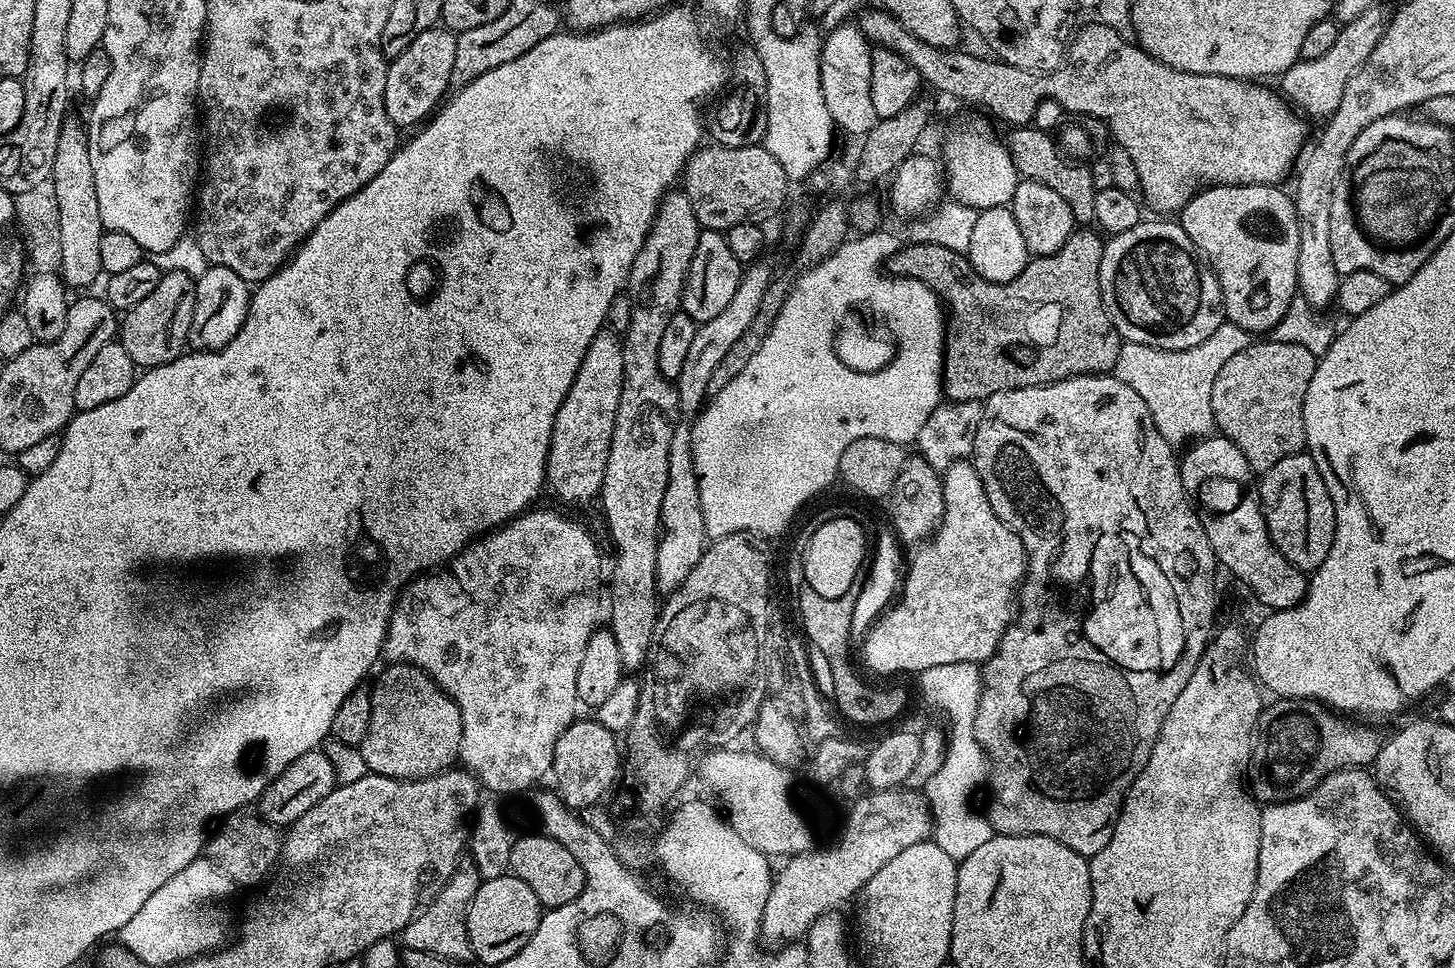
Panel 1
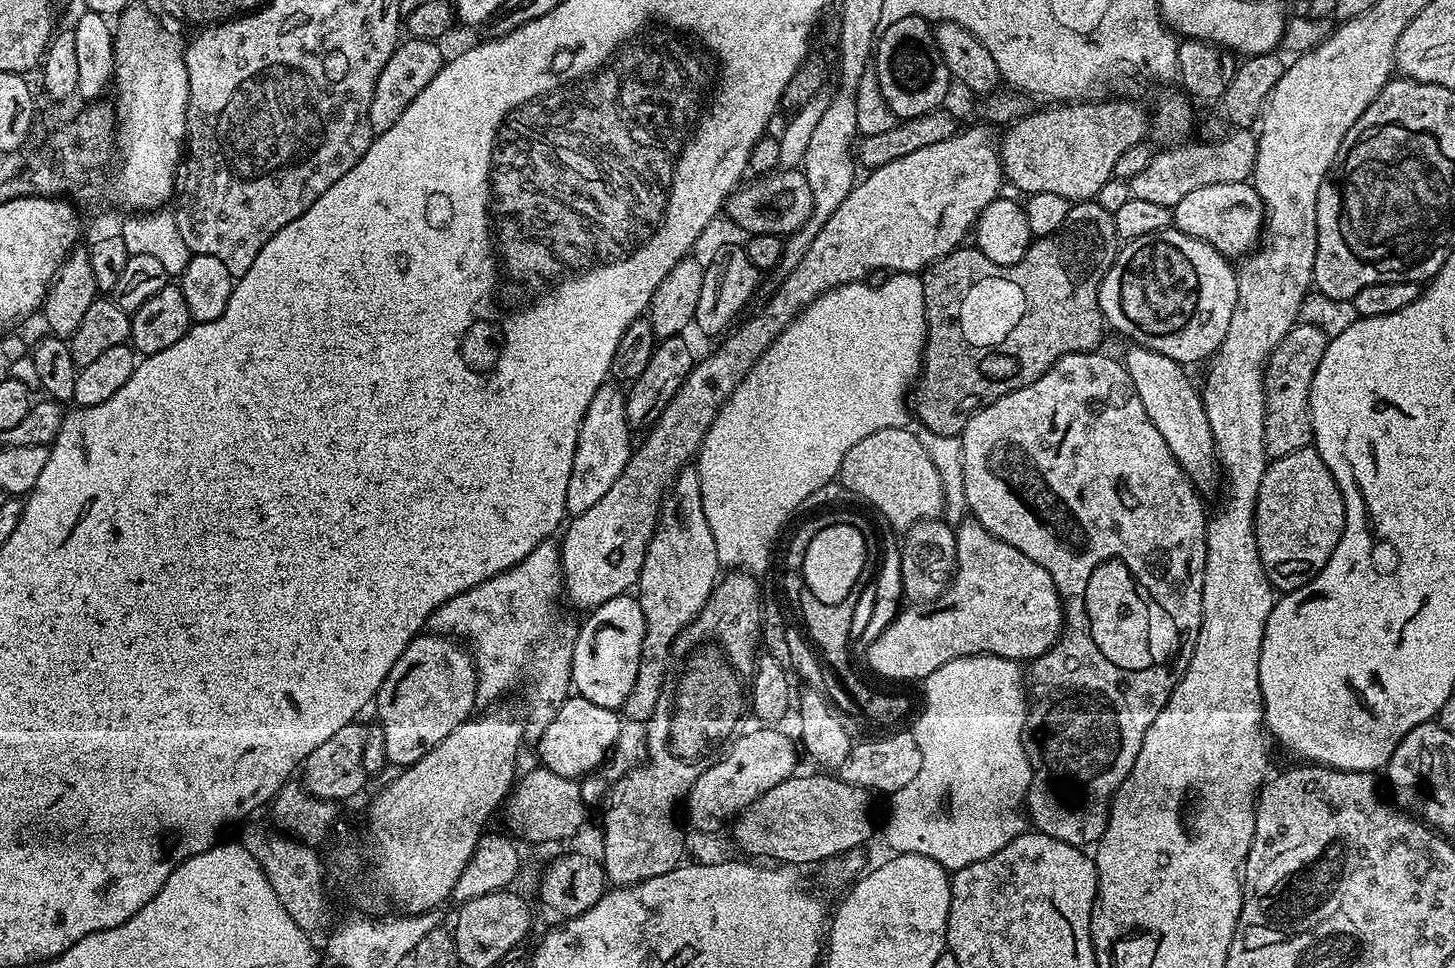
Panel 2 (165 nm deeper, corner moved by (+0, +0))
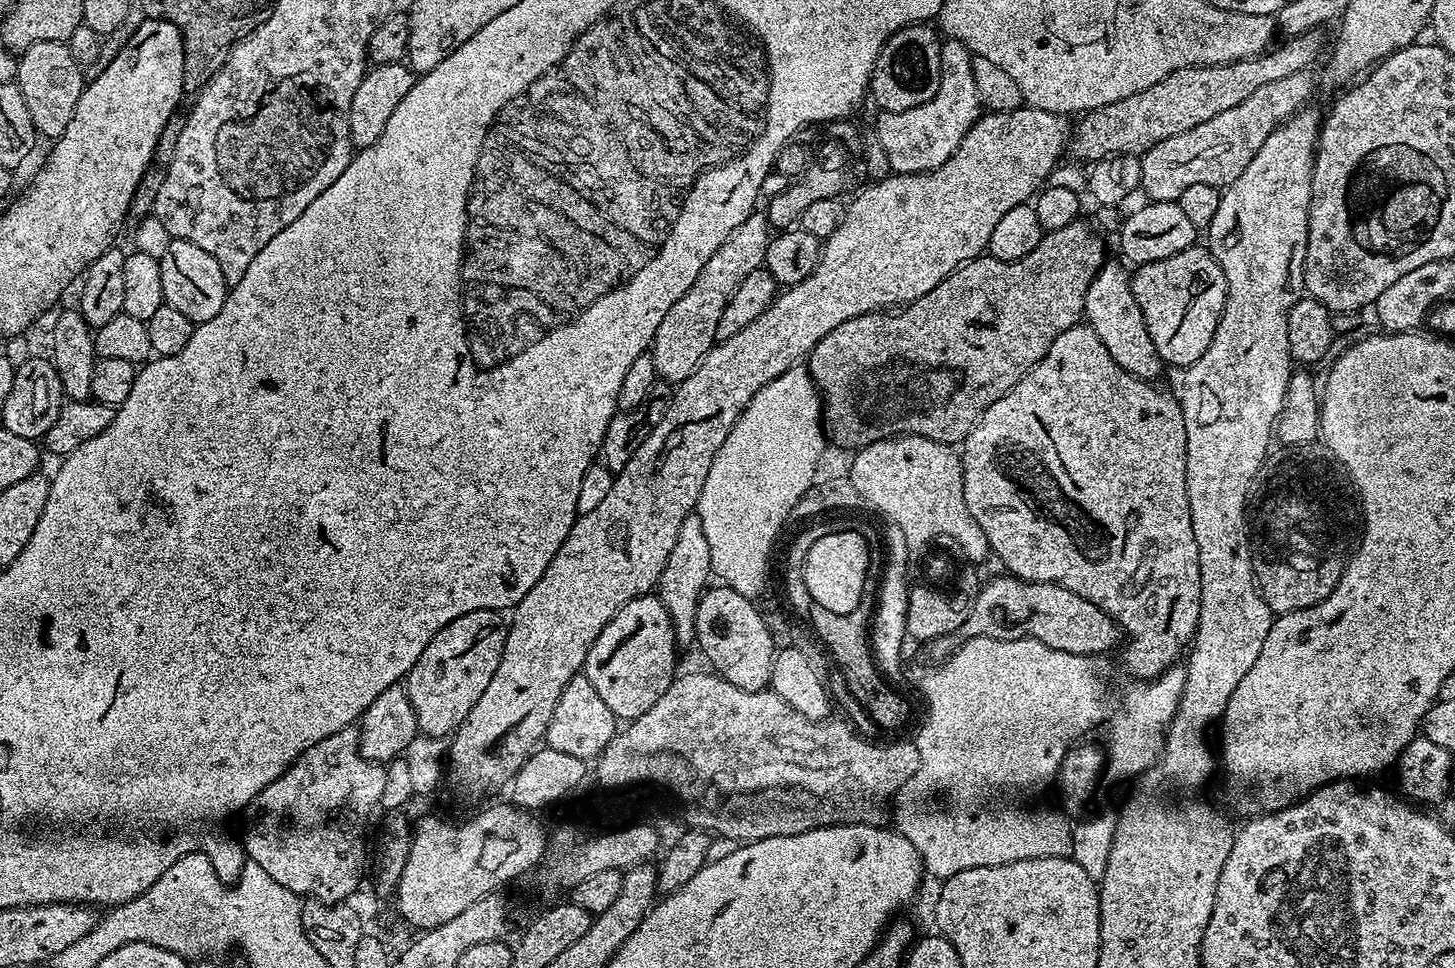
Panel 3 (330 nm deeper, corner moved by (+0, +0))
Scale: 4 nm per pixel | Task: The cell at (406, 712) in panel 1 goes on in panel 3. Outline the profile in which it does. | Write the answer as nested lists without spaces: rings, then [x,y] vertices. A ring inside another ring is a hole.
[[[474,610],[454,618],[422,650],[418,662],[409,670],[402,686],[408,691],[410,706],[414,708],[416,727],[423,735],[447,737],[474,710],[474,702],[482,698],[498,662],[502,662],[505,621],[496,610]]]

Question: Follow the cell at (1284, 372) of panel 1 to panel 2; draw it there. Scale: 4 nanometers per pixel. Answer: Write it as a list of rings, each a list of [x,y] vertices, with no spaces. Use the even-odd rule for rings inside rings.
[[[1300,322],[1289,330],[1286,338],[1282,338],[1282,342],[1278,342],[1276,349],[1268,356],[1264,366],[1264,451],[1272,460],[1294,454],[1294,450],[1302,450],[1313,443],[1308,399],[1318,362],[1322,362],[1329,339],[1318,326]]]

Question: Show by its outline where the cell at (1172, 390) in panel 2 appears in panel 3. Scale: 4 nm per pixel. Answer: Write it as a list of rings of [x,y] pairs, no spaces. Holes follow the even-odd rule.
[[[1105,262],[1098,270],[1086,290],[1083,319],[1088,327],[1094,330],[1094,334],[1098,334],[1102,346],[1106,346],[1106,354],[1110,354],[1110,358],[1114,358],[1114,362],[1122,366],[1122,370],[1140,380],[1156,382],[1159,381],[1160,371],[1165,371],[1166,365],[1160,359],[1158,350],[1146,330],[1142,310],[1132,293],[1129,269],[1123,263],[1120,264]]]

